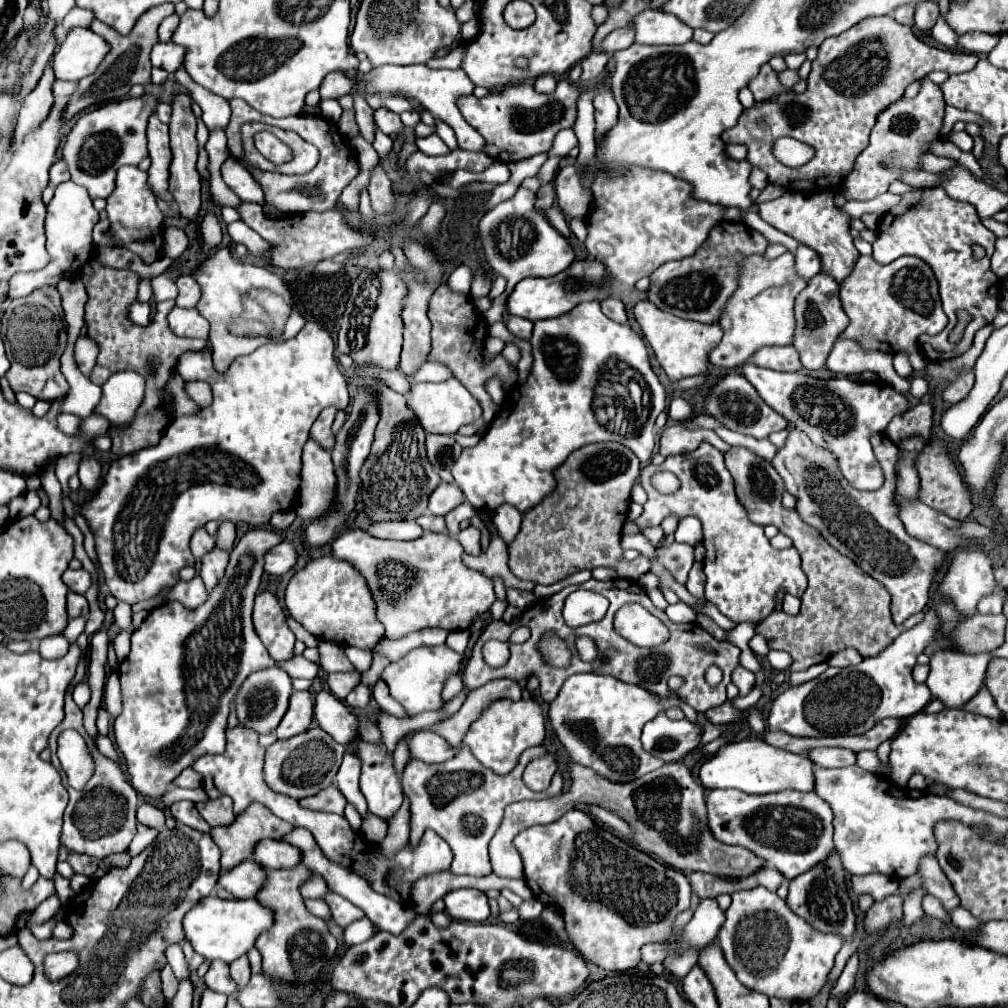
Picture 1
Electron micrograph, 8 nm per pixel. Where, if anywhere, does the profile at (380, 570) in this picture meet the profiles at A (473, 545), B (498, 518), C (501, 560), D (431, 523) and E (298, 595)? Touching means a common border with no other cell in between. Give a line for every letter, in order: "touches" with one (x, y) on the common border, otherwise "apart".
A: touches (460, 543)
B: apart
C: touches (478, 571)
D: touches (435, 531)
E: touches (365, 584)

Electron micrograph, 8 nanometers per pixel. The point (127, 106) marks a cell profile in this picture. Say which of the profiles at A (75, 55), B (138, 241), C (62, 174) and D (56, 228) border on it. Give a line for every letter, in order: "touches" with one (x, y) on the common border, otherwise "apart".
A: apart
B: touches (116, 174)
C: touches (67, 166)
D: touches (84, 187)

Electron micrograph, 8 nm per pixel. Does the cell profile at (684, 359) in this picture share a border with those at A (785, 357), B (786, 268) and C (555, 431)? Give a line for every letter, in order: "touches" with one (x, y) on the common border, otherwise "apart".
A: apart
B: touches (717, 343)
C: touches (644, 339)

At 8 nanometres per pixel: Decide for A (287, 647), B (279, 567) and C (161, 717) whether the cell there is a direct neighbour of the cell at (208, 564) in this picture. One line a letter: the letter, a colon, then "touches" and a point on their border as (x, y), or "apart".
A: apart
B: apart
C: touches (222, 575)

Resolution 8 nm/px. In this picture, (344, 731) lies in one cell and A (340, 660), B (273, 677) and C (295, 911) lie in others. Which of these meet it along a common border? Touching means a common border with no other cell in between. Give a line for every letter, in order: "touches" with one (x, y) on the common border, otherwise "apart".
A: apart
B: apart
C: apart

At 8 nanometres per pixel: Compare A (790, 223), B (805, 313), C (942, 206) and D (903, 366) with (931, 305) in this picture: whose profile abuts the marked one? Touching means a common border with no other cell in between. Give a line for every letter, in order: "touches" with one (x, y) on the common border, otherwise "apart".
A: touches (852, 270)
B: touches (843, 310)
C: touches (938, 293)
D: touches (908, 357)

